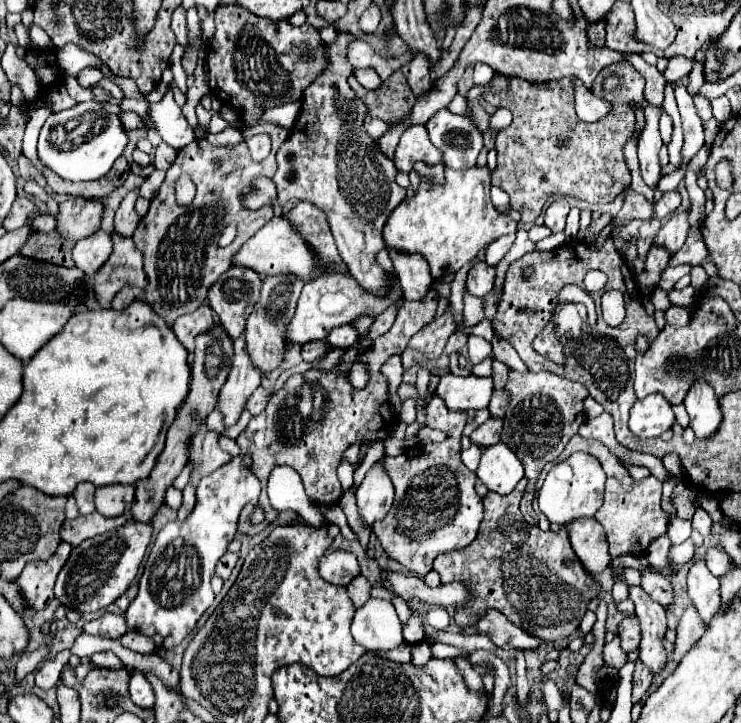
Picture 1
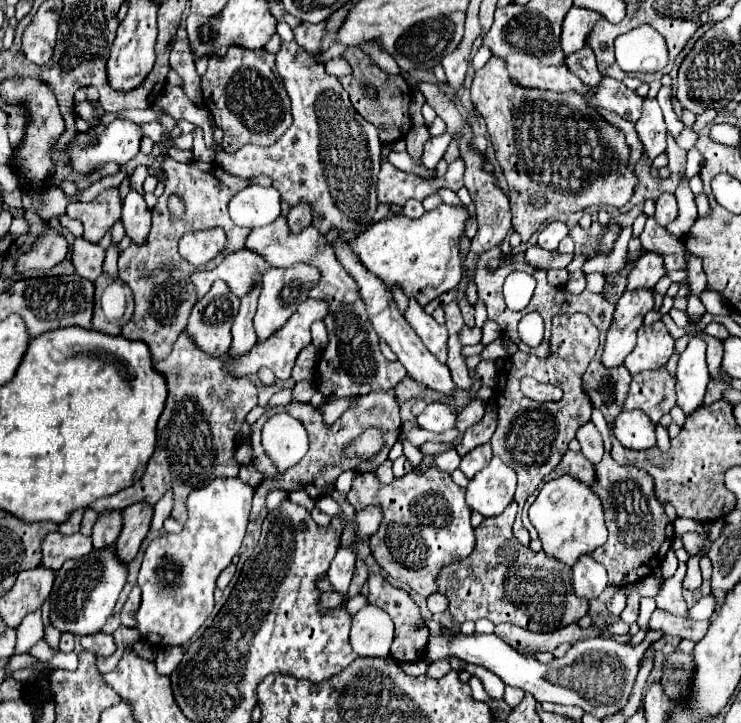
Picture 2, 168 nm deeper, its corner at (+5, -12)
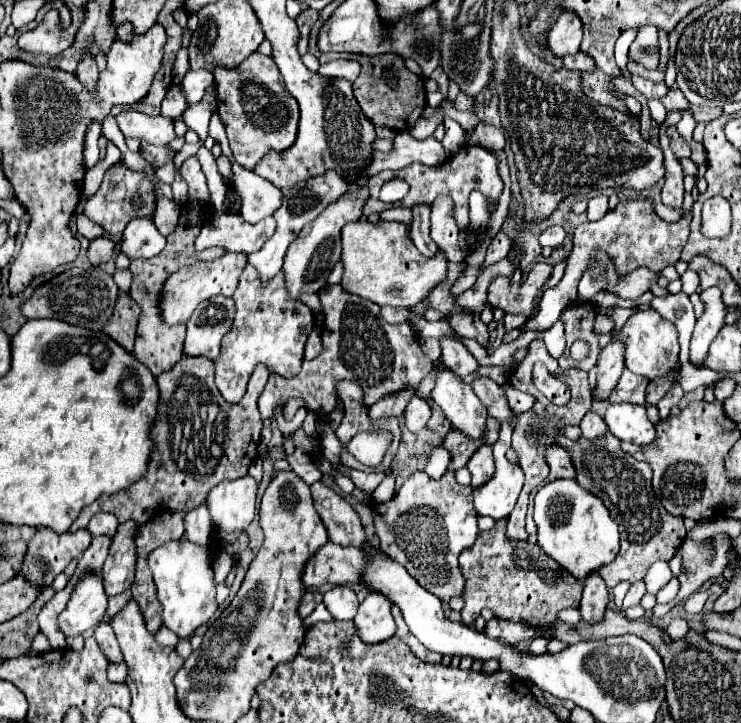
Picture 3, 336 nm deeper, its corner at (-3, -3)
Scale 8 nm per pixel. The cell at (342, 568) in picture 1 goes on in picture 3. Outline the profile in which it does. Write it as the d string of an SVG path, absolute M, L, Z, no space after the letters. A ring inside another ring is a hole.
M307 591L307 593L305 593L305 597L301 599L299 613L301 613L303 617L311 615L311 613L313 613L313 609L315 609L321 601L323 601L323 593L319 593L319 591Z

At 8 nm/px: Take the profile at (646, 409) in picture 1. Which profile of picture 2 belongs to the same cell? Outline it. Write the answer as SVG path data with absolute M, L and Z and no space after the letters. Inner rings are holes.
M623 410L613 422L613 436L629 450L645 450L655 446L655 424L639 410Z

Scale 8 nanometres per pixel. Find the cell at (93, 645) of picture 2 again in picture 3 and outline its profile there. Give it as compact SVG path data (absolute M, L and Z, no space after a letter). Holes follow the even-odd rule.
M99 623L95 627L93 635L95 635L101 651L107 655L109 661L113 661L113 663L121 663L123 661L123 655L119 651L119 643L117 643L115 631L113 631L113 627L109 623Z

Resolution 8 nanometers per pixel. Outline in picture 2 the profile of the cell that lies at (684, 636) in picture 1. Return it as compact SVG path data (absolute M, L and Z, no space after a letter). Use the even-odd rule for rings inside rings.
M679 564L675 576L665 580L661 592L655 596L657 608L673 612L675 616L681 616L681 618L685 618L685 614L687 614L687 604L685 604L685 600L681 596L681 590L683 590L681 582L685 578L685 570L687 570L687 564Z

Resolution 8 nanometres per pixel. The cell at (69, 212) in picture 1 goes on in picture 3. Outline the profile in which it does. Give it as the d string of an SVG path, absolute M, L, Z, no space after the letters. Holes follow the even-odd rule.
M113 165L113 167L107 169L99 191L93 197L87 199L83 213L93 223L101 225L105 229L105 233L117 235L117 233L123 233L125 225L133 217L153 215L153 207L155 207L155 187L153 187L153 183L143 173L129 171L125 165Z

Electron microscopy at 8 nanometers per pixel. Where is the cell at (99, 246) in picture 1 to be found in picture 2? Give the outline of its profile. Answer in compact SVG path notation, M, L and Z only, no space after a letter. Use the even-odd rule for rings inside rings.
M77 238L73 244L73 264L79 276L87 280L97 280L101 276L105 260L105 250L99 244L91 244L85 238Z

